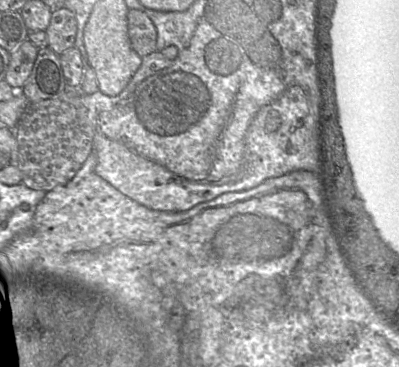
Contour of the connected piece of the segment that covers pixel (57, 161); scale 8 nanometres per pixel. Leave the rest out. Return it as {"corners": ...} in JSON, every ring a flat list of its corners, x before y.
{"corners":[[66,85,65,91,57,97,30,102,26,107,15,129,13,129,18,145,21,183,26,187,48,192,59,185,67,183,92,152,93,132,90,126,90,112,81,102,82,95,85,94,79,92,79,88]]}

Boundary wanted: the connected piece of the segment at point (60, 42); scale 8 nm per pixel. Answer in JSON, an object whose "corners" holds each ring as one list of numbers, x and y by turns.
{"corners":[[67,7,53,10,49,26,45,31,48,47,57,55,75,47,77,21,74,12]]}

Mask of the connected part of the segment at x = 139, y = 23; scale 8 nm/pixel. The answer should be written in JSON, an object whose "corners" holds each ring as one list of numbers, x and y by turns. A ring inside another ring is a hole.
{"corners":[[129,9,128,35,132,48,140,57,156,50,157,30,153,22,141,10]]}

